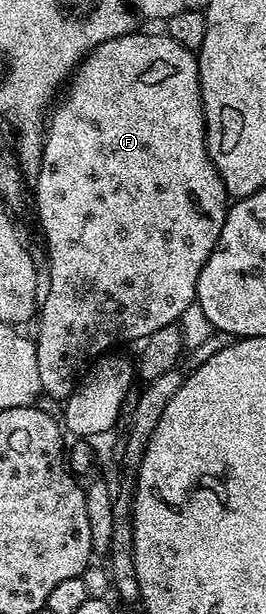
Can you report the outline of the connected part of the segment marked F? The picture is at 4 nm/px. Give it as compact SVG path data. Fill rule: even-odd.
M168 34L137 35L117 36L113 40L97 44L93 51L77 65L60 97L61 105L59 100L43 128L41 164L37 167L35 179L37 179L37 220L41 223L41 232L45 235L45 248L49 251L49 297L46 300L44 297L39 304L35 343L41 391L45 396L49 395L51 399L58 402L68 400L69 393L75 387L75 377L86 367L87 362L108 353L109 343L112 340L140 342L146 336L155 334L155 330L163 330L163 326L177 324L180 321L183 310L187 310L187 306L191 306L196 301L199 274L207 258L211 258L211 250L215 250L215 242L223 230L225 221L227 193L211 162L209 151L205 149L205 115L201 105L196 55L179 46L179 42L175 42Z

